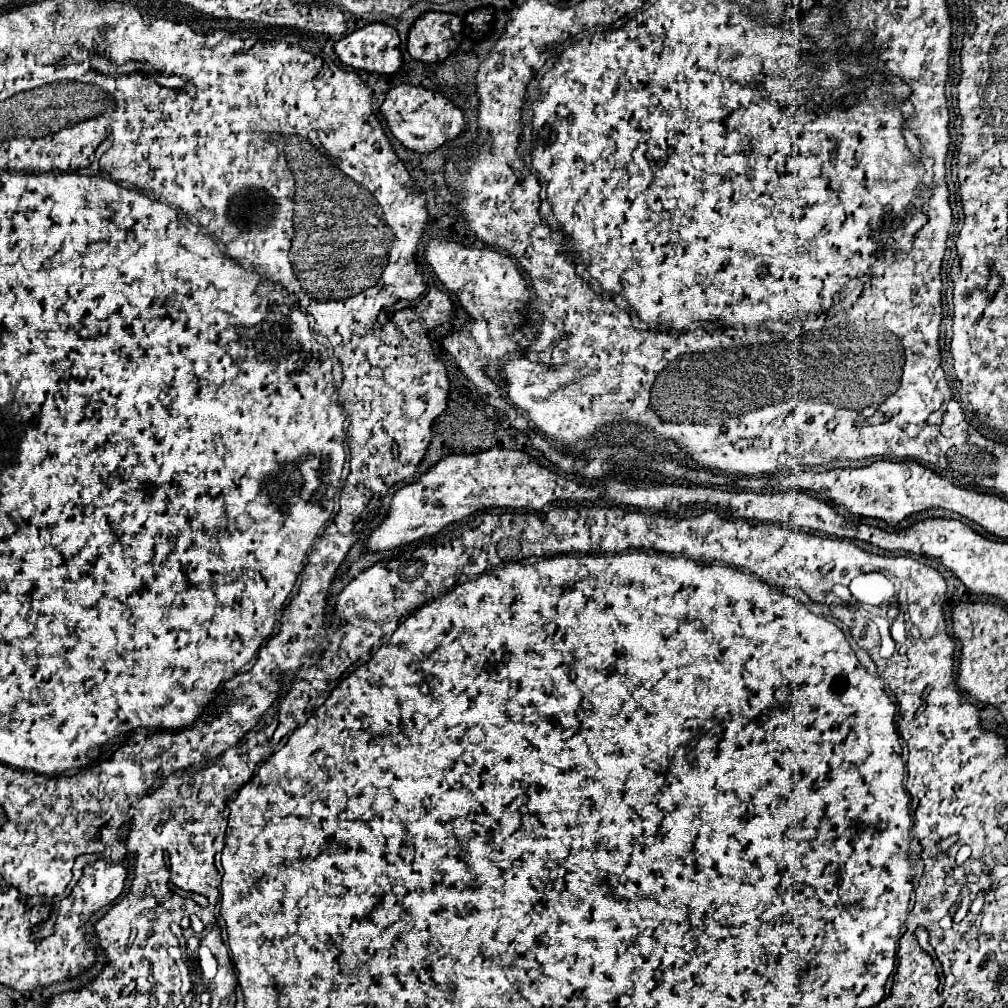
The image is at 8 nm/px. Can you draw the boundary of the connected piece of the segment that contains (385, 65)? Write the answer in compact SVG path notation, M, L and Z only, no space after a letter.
M369 23L335 43L341 63L369 73L395 73L401 67L399 35L387 23Z

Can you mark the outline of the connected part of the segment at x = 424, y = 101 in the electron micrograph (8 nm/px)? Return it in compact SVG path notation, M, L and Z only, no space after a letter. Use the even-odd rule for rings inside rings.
M395 85L387 91L385 101L381 105L381 113L387 119L391 133L407 147L419 153L429 153L443 145L445 141L457 137L465 129L465 119L459 107L455 107L447 97L425 87L415 85Z

